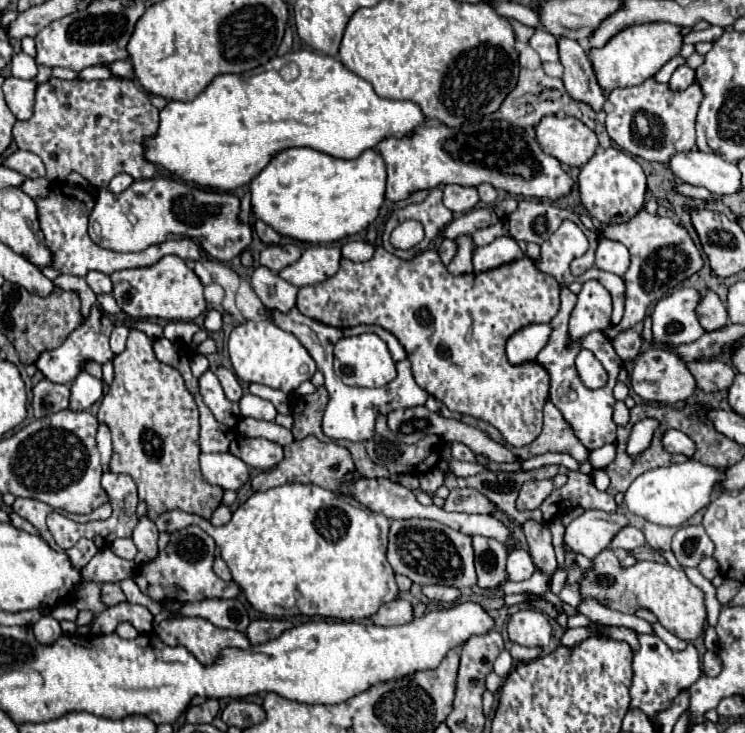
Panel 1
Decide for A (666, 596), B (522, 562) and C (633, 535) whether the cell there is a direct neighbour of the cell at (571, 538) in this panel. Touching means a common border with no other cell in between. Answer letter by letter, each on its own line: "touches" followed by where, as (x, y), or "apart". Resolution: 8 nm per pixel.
A: touches (600, 552)
B: apart
C: touches (617, 532)

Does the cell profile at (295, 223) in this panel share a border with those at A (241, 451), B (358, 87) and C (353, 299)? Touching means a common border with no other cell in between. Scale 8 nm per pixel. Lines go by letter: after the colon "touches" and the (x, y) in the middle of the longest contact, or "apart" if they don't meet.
A: apart
B: touches (311, 148)
C: apart

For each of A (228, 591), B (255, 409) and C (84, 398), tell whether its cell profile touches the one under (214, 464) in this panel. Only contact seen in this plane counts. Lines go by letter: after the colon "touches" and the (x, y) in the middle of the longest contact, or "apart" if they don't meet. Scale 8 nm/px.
A: apart
B: apart
C: apart

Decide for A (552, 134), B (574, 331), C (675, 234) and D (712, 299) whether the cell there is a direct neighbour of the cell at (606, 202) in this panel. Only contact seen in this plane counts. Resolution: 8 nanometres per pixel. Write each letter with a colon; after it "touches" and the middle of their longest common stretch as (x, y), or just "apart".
A: touches (590, 158)
B: apart
C: touches (621, 222)
D: apart

